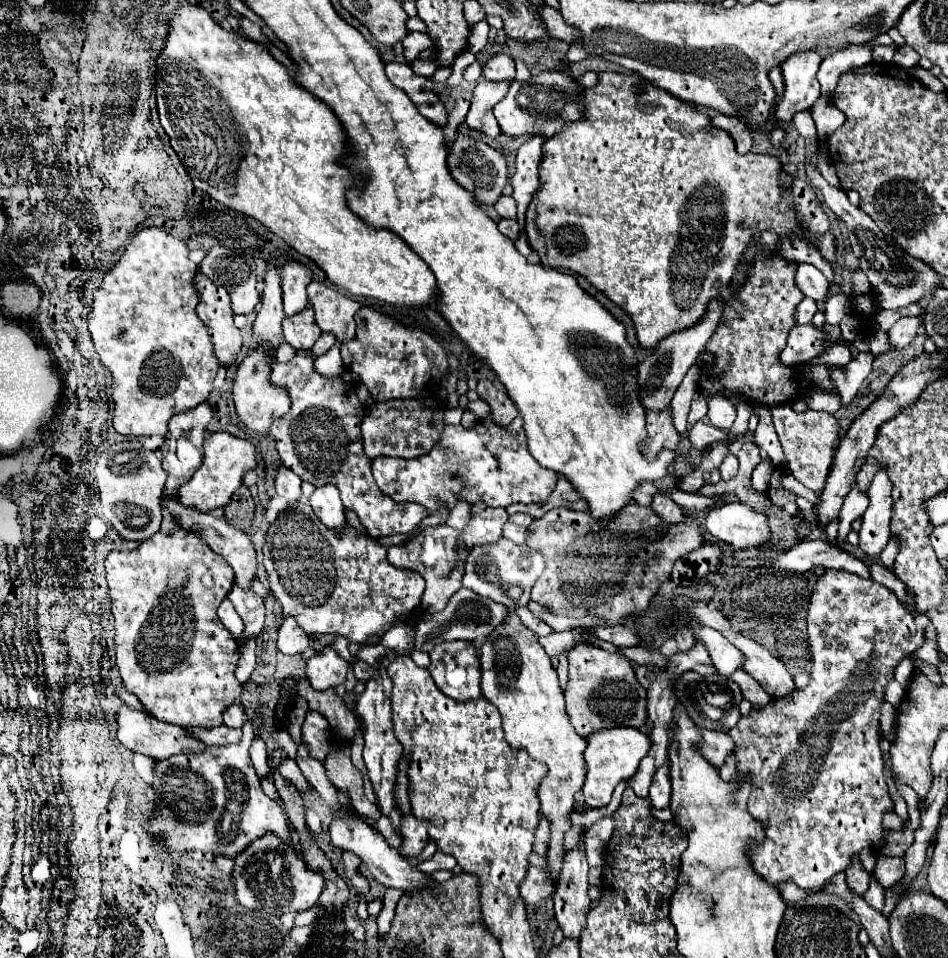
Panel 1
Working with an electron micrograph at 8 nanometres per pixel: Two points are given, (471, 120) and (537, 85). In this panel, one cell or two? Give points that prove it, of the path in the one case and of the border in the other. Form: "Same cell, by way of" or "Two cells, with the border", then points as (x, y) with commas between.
Two cells, with the border (501, 134), (500, 126), (497, 124), (497, 119), (493, 114), (493, 108), (498, 104), (498, 101), (501, 101), (509, 93), (511, 82)

